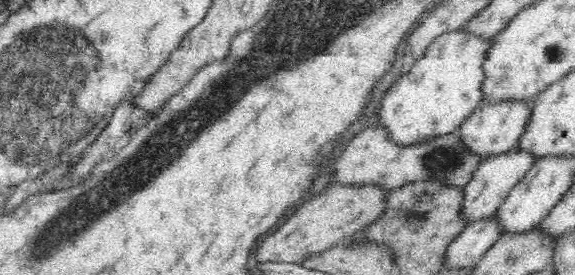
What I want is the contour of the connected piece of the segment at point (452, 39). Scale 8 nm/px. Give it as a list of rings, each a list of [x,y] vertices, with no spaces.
[[[464,29],[435,37],[425,49],[423,58],[413,63],[409,71],[397,77],[381,101],[377,117],[379,125],[387,131],[387,137],[398,147],[411,147],[457,132],[458,127],[481,106],[480,85],[484,76],[482,61],[489,44],[490,39],[469,36]]]

